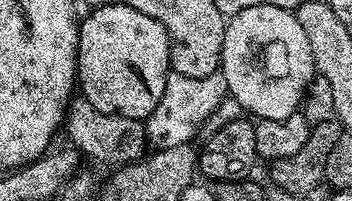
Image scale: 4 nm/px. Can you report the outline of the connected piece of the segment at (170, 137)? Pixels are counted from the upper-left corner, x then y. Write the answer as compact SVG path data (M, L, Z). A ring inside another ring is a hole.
M171 70L166 76L164 97L160 97L160 105L152 109L152 113L144 121L146 137L151 148L171 147L181 143L190 143L199 134L204 121L220 105L228 95L226 82L221 70L208 73L208 77L184 77L184 73Z

